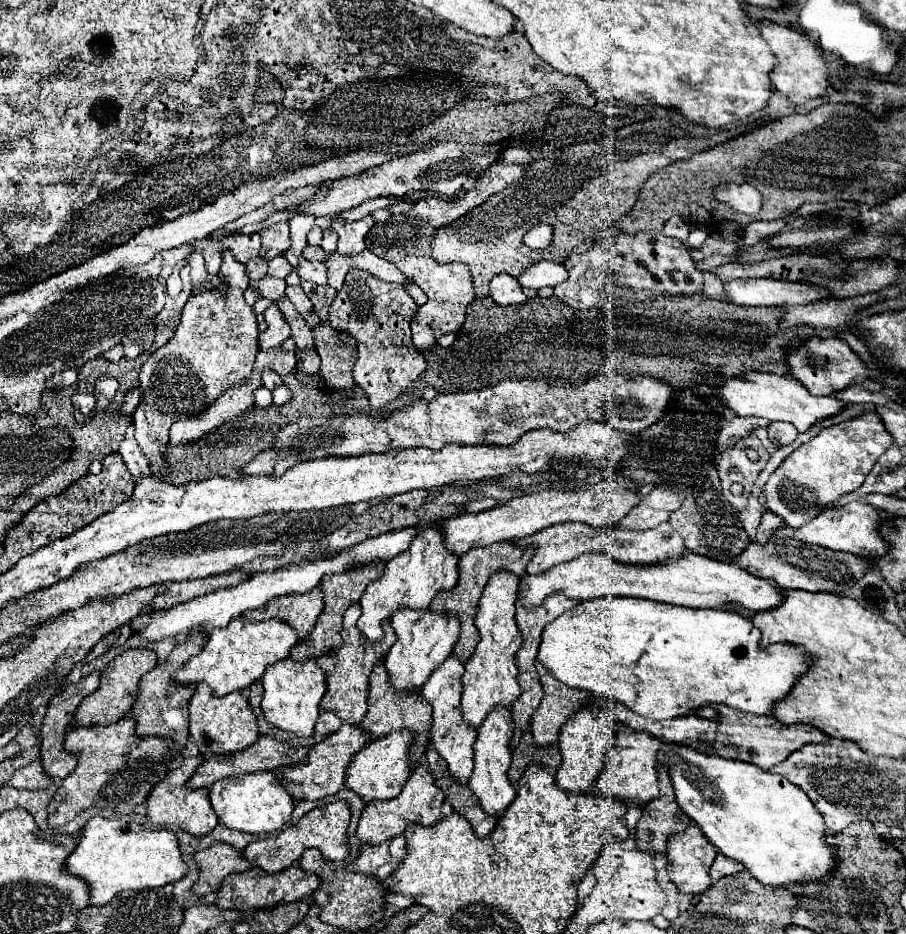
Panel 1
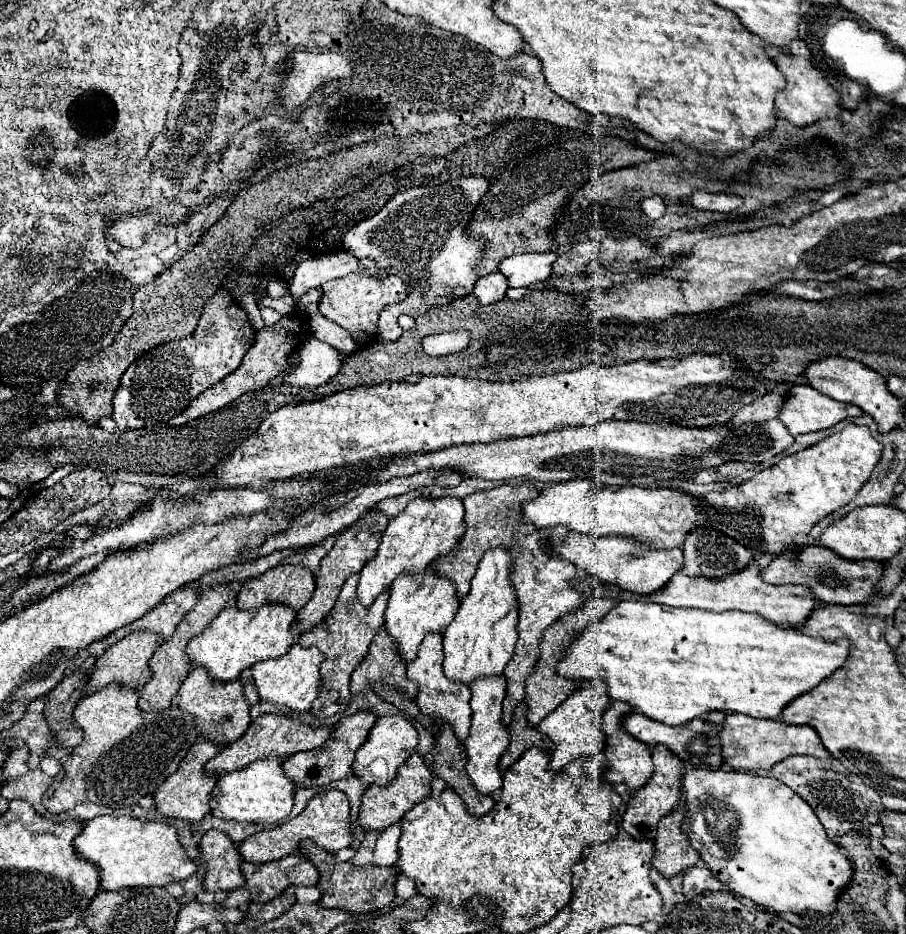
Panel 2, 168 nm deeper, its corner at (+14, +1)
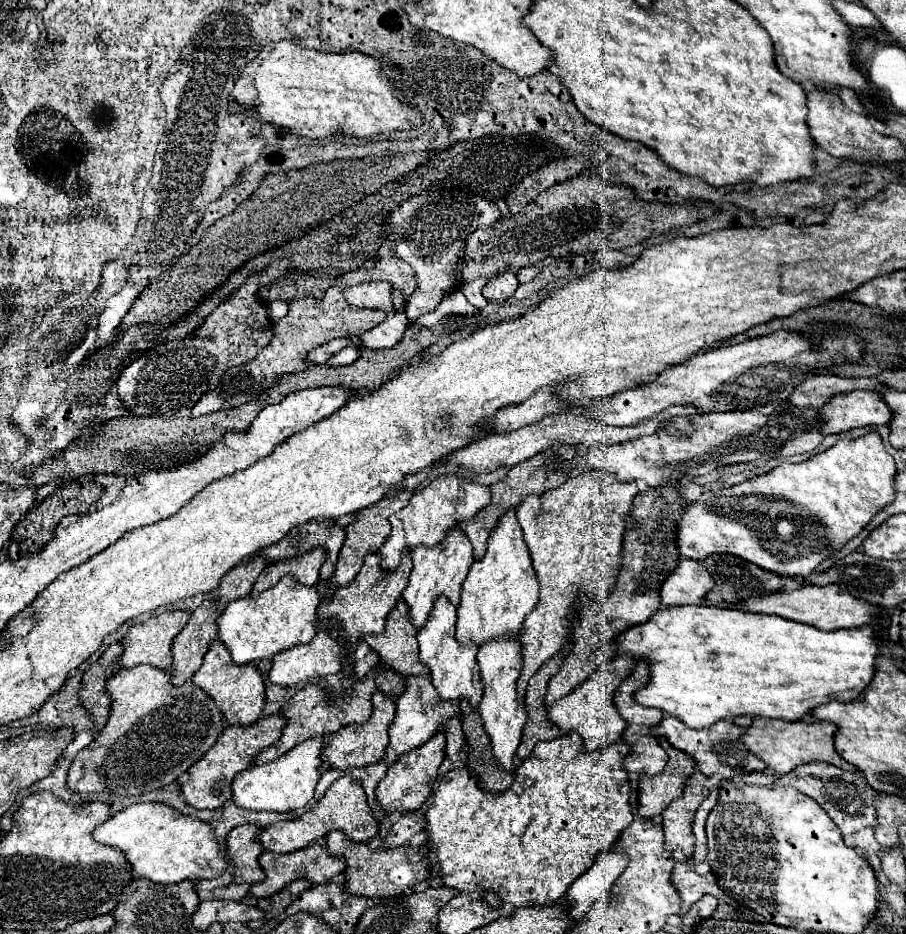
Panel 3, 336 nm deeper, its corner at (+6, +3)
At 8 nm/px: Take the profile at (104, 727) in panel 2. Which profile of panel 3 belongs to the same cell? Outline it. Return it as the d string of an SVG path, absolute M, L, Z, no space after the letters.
M140 664L116 672L106 682L106 688L112 698L108 722L104 730L74 758L66 778L66 786L70 792L104 792L118 798L136 798L160 786L168 786L196 760L200 760L224 730L224 716L218 712L214 700L208 698L208 694L204 694L204 690L200 690L192 682L186 682L180 688L170 686L170 674L166 670Z

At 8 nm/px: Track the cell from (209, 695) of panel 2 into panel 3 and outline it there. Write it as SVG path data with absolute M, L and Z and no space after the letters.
M212 640L210 650L204 656L204 664L200 670L192 676L192 682L200 686L218 706L218 710L224 714L226 722L230 726L252 726L260 716L262 716L262 706L264 706L264 682L262 676L256 668L256 664L248 666L236 666L230 660L228 650L222 646L220 640Z

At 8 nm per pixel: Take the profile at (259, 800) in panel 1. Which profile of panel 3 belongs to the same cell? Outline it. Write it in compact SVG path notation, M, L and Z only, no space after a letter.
M312 738L296 748L292 748L288 754L262 764L262 766L248 766L240 774L236 774L232 782L232 800L236 806L246 810L268 810L268 812L292 812L304 808L314 798L314 788L320 778L318 766L320 762L320 750L324 746L324 738Z

